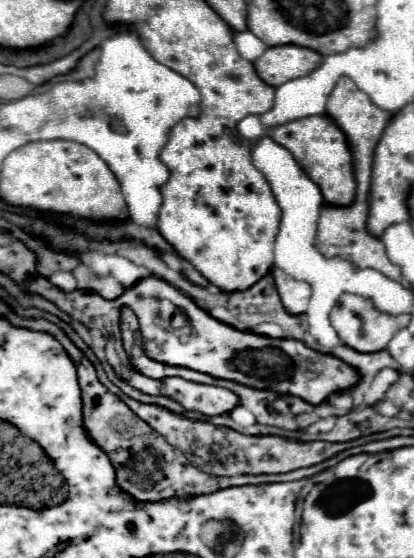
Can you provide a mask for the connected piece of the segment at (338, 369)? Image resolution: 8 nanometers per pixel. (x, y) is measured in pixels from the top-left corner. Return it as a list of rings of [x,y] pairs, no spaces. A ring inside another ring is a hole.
[[[156,279],[156,299],[160,303],[158,311],[154,311],[154,317],[158,315],[159,318],[164,317],[163,319],[169,321],[175,313],[180,312],[186,316],[190,327],[174,329],[168,325],[167,331],[152,331],[152,319],[138,319],[144,337],[144,351],[154,361],[188,367],[200,373],[208,373],[212,377],[238,381],[250,387],[290,393],[312,405],[320,405],[328,401],[332,393],[346,391],[360,381],[358,371],[354,371],[354,367],[350,367],[342,359],[318,353],[296,339],[272,339],[256,333],[246,335],[250,331],[236,331],[225,323],[216,321],[176,287],[168,282],[162,283],[162,279]],[[171,338],[180,340],[173,343],[177,344],[176,349],[171,347]]]

